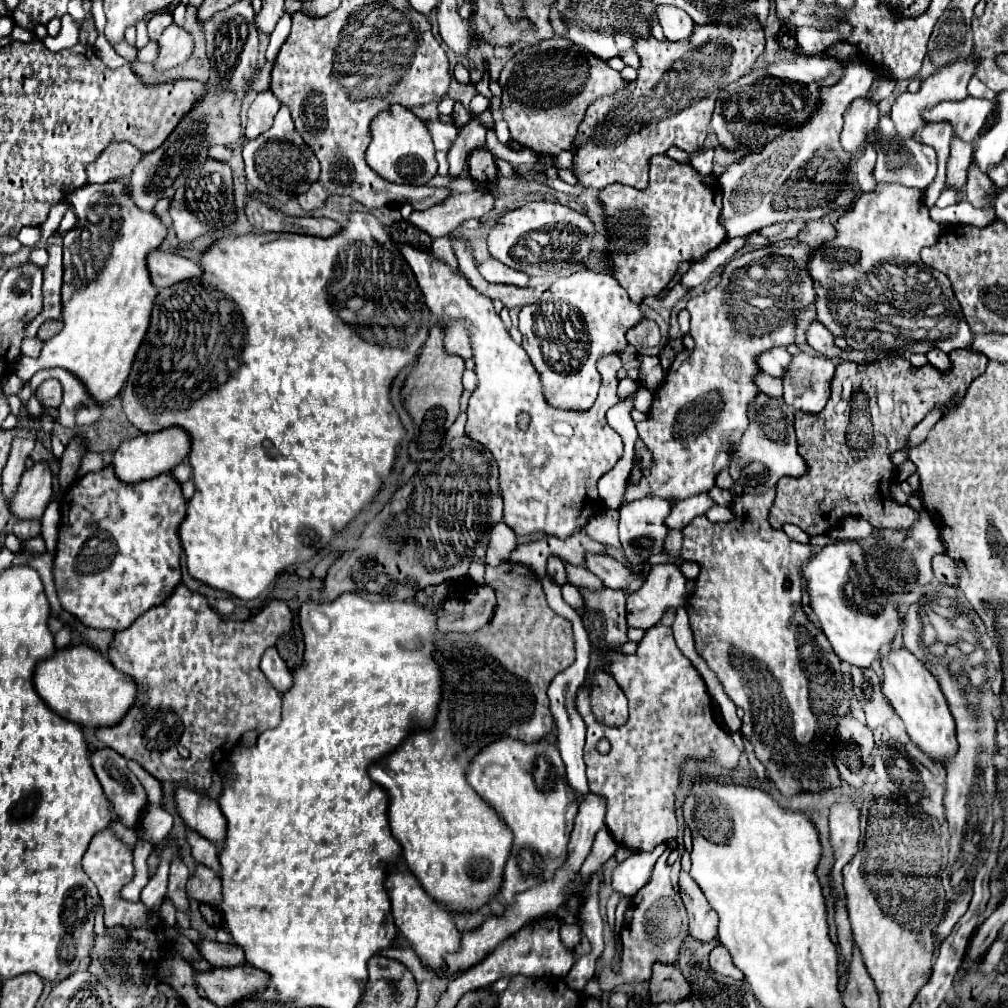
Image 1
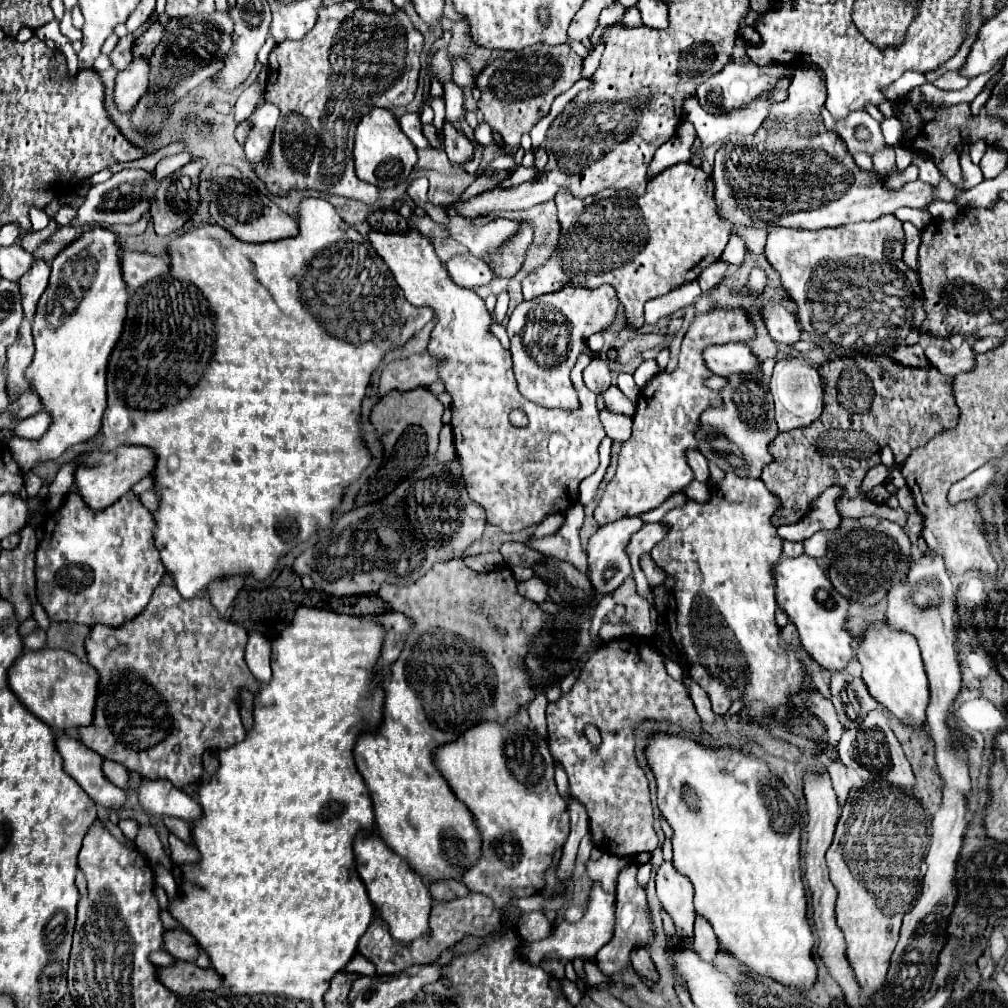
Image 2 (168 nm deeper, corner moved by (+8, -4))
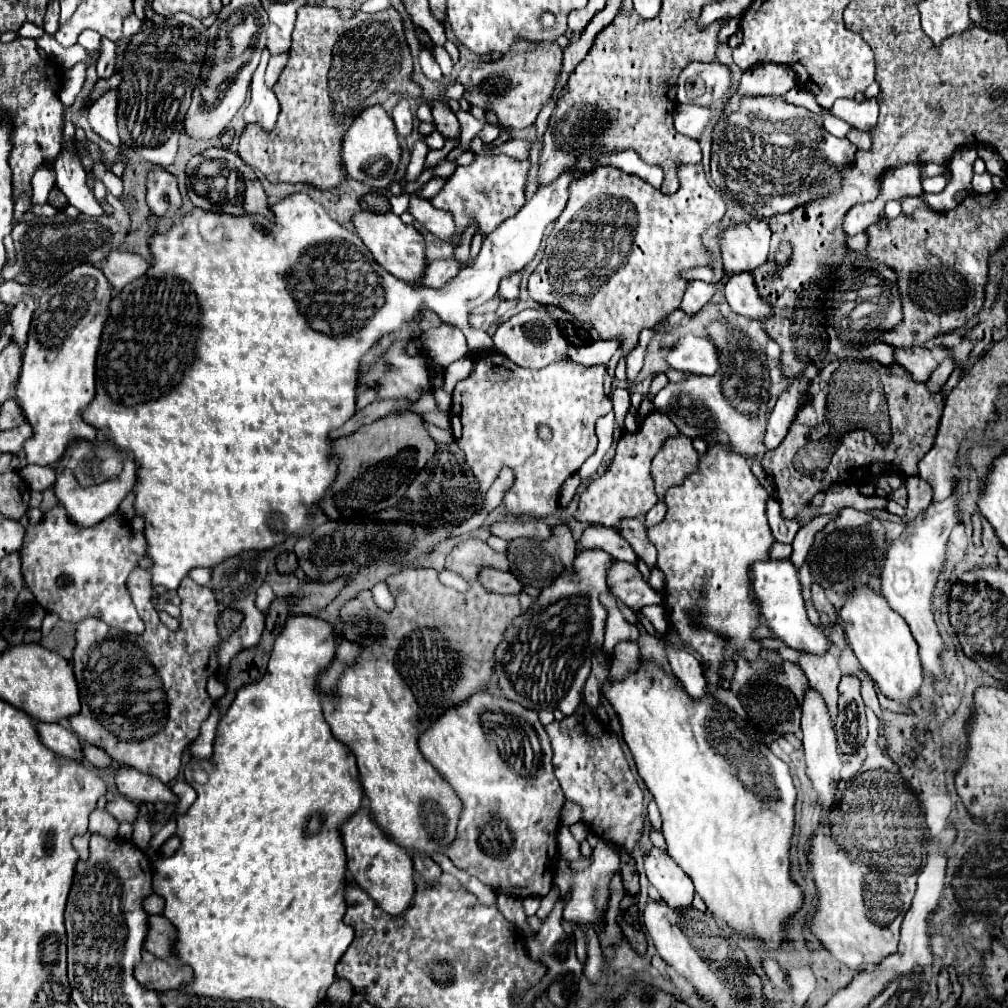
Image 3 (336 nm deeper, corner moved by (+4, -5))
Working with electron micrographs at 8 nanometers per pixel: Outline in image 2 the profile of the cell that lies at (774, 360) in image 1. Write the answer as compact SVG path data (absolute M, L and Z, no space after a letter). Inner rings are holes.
M740 342L708 346L704 348L702 358L704 358L706 368L718 376L760 370L760 362L756 360L756 356Z

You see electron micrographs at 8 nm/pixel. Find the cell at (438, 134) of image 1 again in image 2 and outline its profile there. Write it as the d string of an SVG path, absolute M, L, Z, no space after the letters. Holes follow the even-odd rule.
M406 112L398 118L398 124L402 128L402 132L410 138L410 142L416 146L416 148L428 148L428 140L422 136L422 128L420 128L420 116L418 114L412 114L412 112Z

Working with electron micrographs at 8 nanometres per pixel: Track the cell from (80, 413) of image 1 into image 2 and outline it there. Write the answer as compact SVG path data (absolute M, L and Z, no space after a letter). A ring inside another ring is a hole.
M42 410L42 412L38 412L26 420L20 420L14 426L14 434L20 438L26 438L26 440L38 440L46 432L48 424L50 424L50 418L46 418L46 412Z

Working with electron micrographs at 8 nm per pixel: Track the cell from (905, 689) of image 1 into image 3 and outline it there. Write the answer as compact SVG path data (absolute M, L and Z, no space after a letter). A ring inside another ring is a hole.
M860 587L846 597L840 609L840 619L846 623L846 641L858 657L862 669L872 677L876 687L888 699L908 705L922 687L922 665L918 643L910 633L908 623L888 607L886 599L868 587Z

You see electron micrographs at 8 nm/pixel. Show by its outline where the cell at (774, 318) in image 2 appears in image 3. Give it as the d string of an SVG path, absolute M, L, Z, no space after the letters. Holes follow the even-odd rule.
M740 273L730 277L724 289L726 301L734 313L756 321L762 321L766 319L766 315L770 315L770 303L766 303L758 295L758 287L754 283L752 273Z

